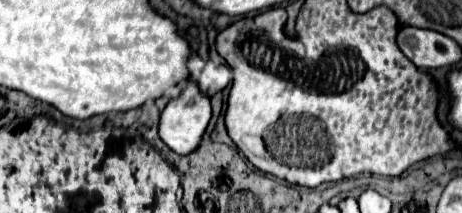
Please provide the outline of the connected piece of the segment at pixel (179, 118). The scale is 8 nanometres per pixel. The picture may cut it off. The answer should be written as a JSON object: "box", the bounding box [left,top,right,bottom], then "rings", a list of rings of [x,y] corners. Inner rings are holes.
{"box":[159,80,211,154],"rings":[[[189,80],[185,90],[161,112],[159,136],[177,154],[191,154],[201,146],[201,138],[211,120],[211,104],[199,92],[197,82]]]}

